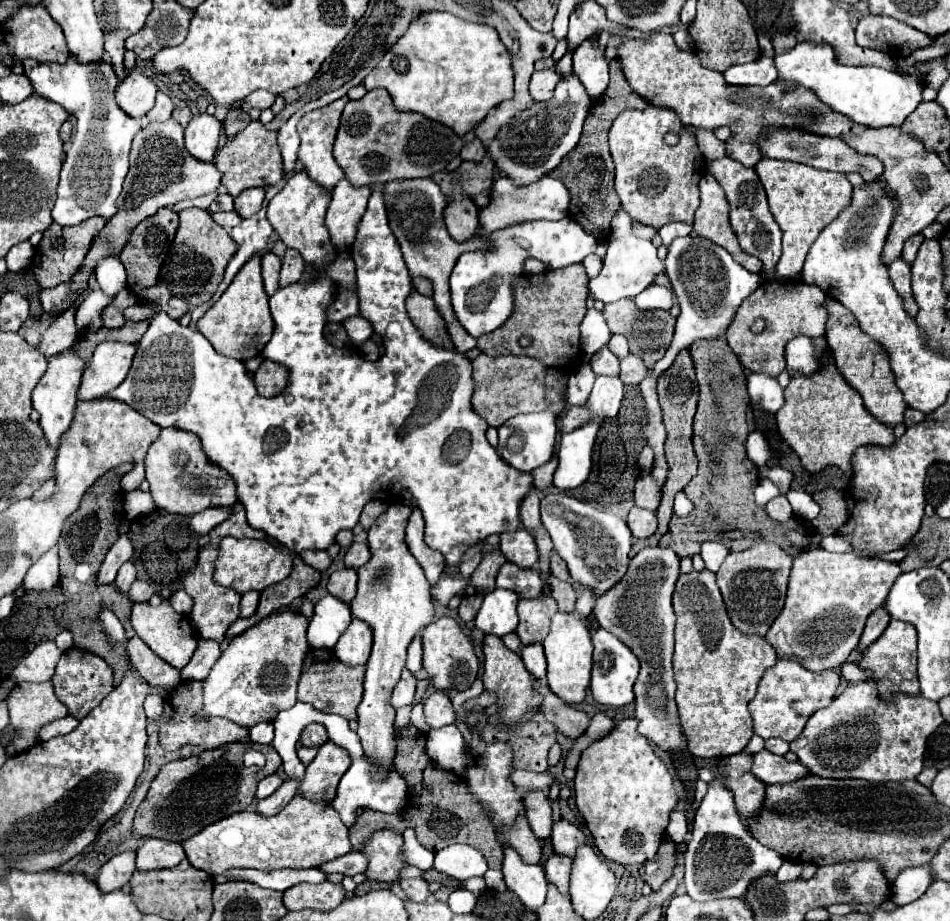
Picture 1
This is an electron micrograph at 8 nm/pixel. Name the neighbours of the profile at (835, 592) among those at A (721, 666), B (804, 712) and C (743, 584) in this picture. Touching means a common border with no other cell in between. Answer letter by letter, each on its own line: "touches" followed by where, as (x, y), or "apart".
A: touches (771, 646)
B: touches (804, 666)
C: touches (785, 597)

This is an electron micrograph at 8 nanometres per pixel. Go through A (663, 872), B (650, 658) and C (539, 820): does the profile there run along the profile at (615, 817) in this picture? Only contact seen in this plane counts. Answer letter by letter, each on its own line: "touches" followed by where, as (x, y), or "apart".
A: touches (656, 852)
B: touches (638, 724)
C: apart

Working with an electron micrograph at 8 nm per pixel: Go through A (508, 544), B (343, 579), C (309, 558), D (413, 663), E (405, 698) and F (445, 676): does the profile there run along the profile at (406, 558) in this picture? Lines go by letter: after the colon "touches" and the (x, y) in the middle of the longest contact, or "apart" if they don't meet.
A: apart
B: touches (356, 586)
C: apart
D: touches (407, 649)
E: touches (392, 690)
F: touches (425, 627)

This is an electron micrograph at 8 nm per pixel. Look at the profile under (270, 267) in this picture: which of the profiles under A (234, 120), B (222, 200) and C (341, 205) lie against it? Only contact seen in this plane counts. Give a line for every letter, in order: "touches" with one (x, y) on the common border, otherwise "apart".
A: apart
B: apart
C: apart

